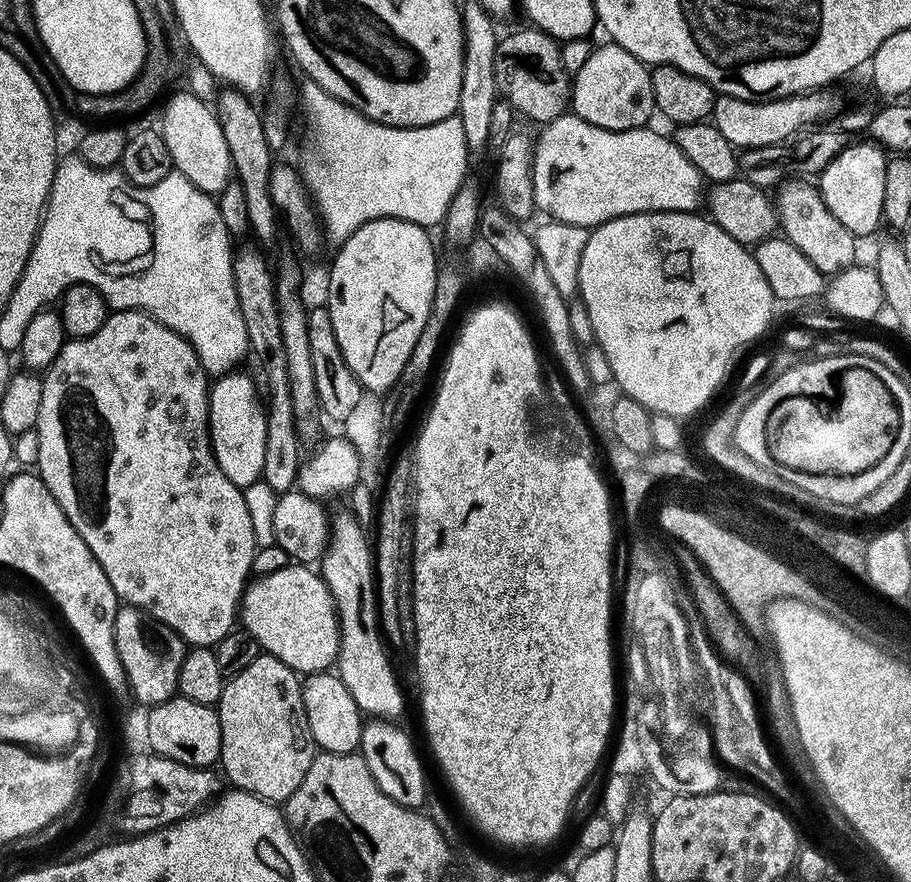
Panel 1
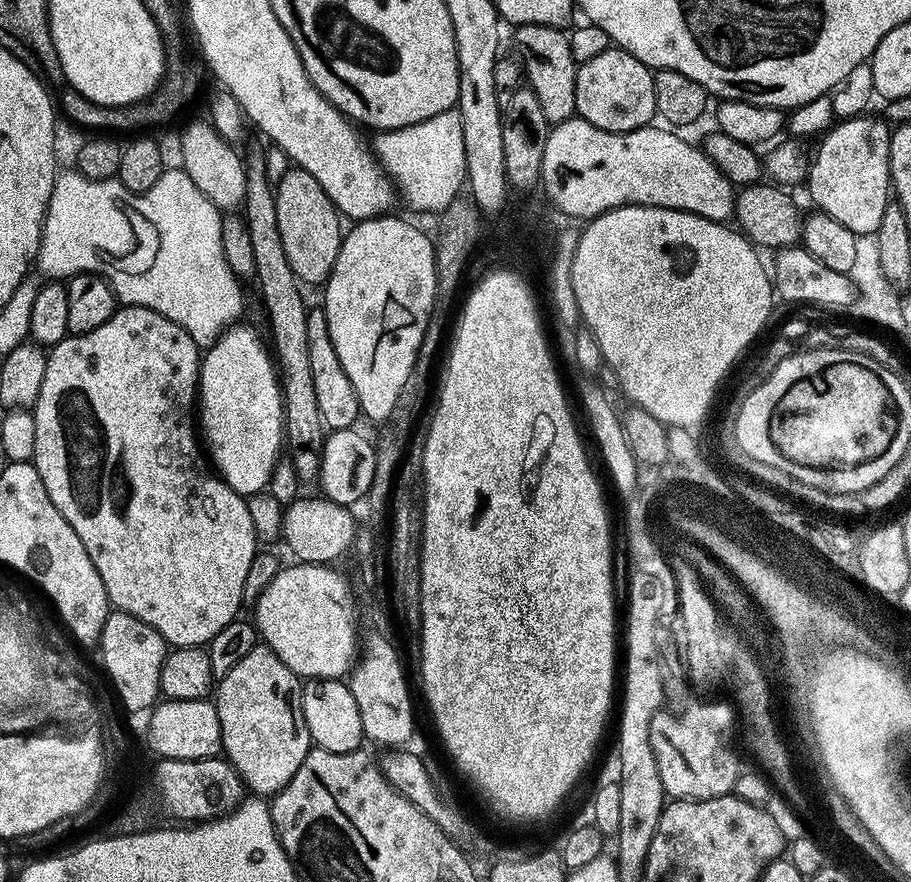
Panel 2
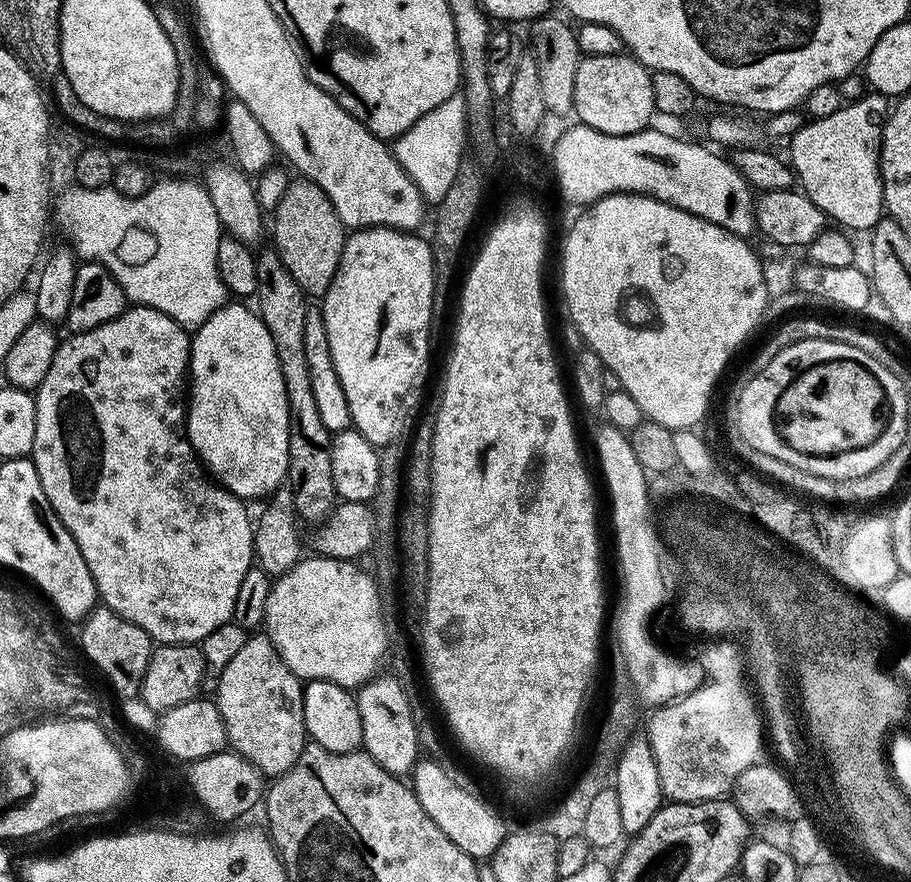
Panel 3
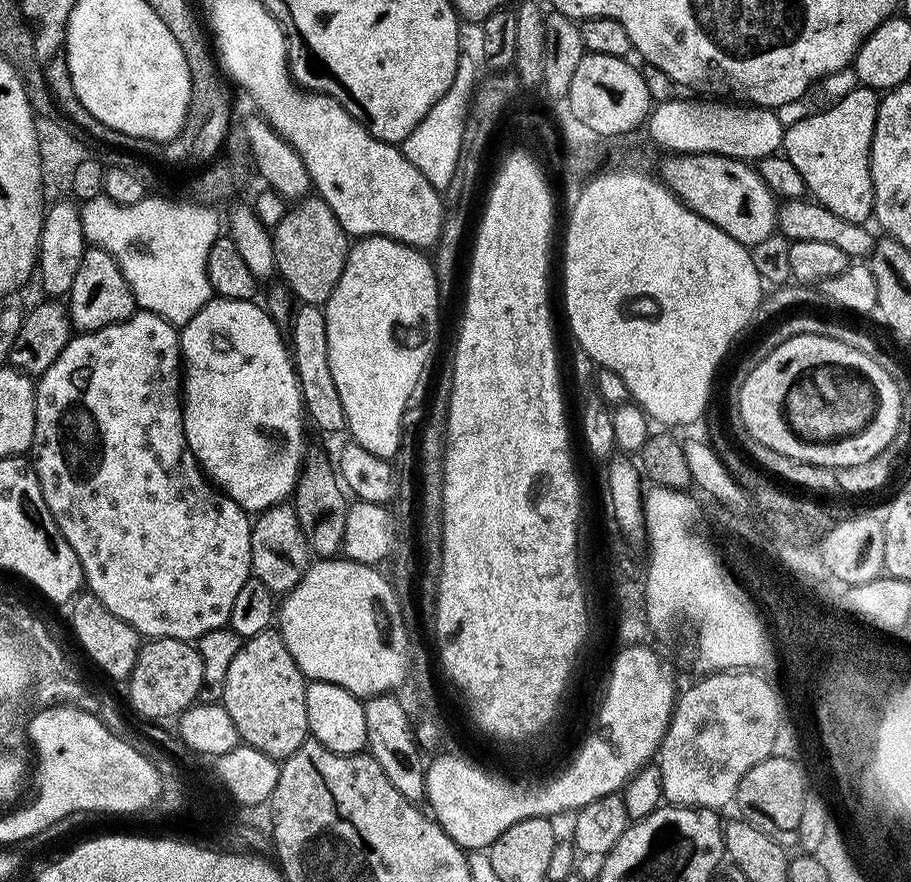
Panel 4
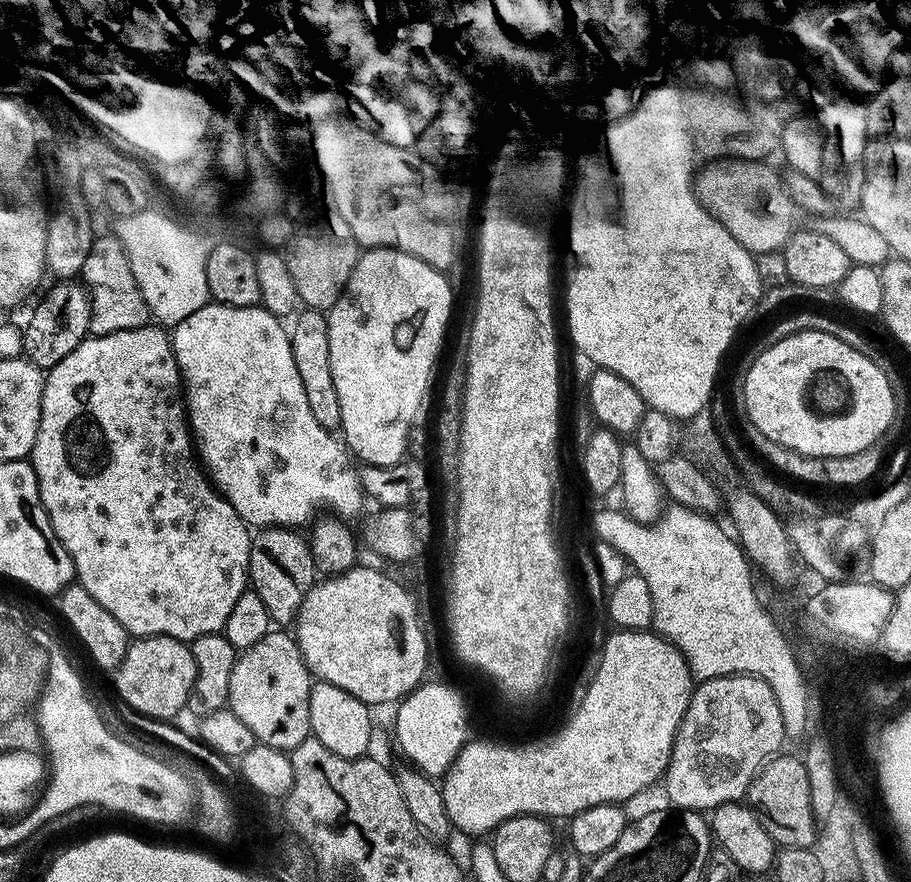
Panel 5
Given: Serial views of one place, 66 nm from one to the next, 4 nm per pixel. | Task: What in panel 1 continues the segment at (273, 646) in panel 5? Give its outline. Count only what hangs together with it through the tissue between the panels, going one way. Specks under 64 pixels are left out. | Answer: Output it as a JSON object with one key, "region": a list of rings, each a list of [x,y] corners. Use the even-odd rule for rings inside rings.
{"region":[[[262,652],[256,659],[252,659],[250,665],[239,672],[236,676],[231,676],[225,681],[225,686],[221,692],[216,709],[219,714],[219,725],[222,727],[222,746],[220,747],[220,767],[222,766],[225,779],[227,778],[233,783],[235,789],[244,792],[254,793],[256,796],[267,800],[269,803],[282,804],[288,800],[290,794],[301,785],[302,779],[305,778],[307,770],[313,764],[313,758],[318,754],[318,749],[313,742],[313,735],[310,734],[309,723],[306,722],[305,704],[302,702],[301,692],[302,682],[299,675],[292,668],[285,665],[273,655]]]}

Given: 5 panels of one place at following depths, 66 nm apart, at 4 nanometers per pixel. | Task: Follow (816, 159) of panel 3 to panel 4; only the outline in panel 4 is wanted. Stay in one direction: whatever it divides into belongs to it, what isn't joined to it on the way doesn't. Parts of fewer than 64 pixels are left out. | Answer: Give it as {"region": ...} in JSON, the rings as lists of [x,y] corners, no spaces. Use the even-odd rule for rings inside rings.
{"region":[[[856,86],[837,104],[813,116],[804,116],[792,125],[789,123],[784,130],[783,155],[794,162],[794,170],[802,174],[802,182],[811,199],[826,206],[826,210],[838,214],[838,218],[846,218],[846,222],[867,225],[874,216],[870,150],[879,104],[880,96],[876,89]]]}

